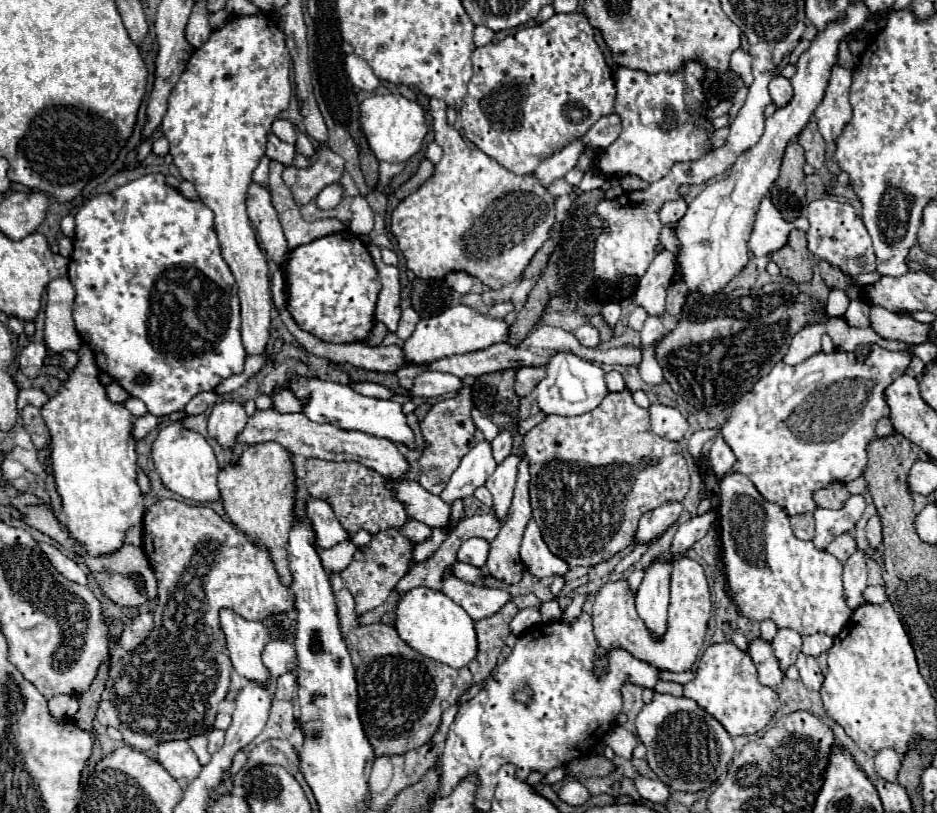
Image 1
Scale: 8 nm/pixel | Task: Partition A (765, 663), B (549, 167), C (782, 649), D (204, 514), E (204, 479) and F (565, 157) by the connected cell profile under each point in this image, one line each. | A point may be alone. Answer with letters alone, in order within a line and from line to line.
A
B F
C
D
E

